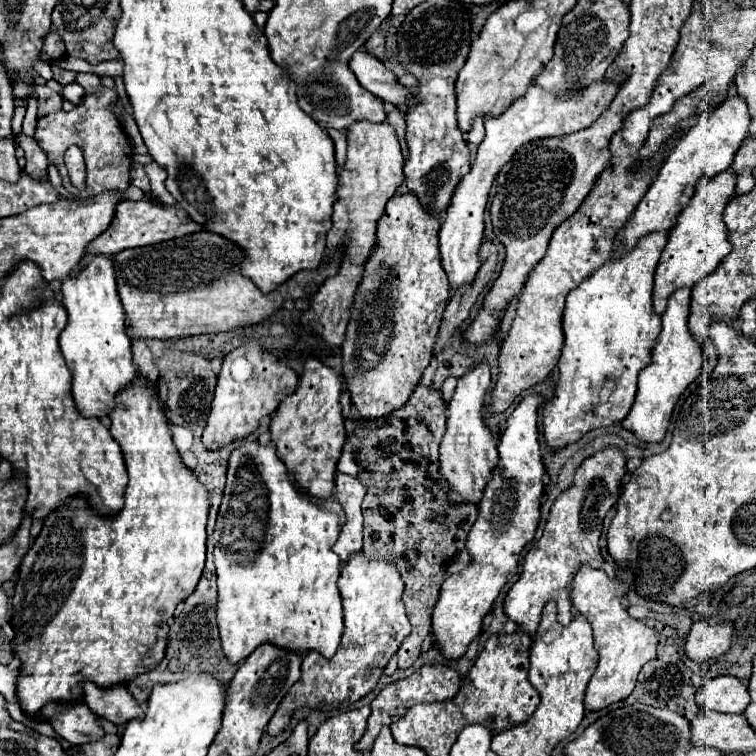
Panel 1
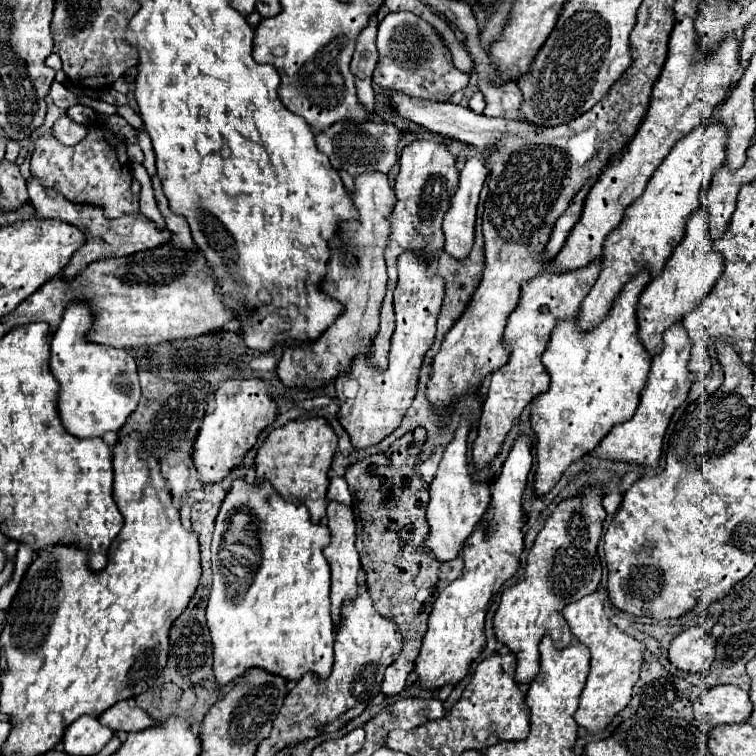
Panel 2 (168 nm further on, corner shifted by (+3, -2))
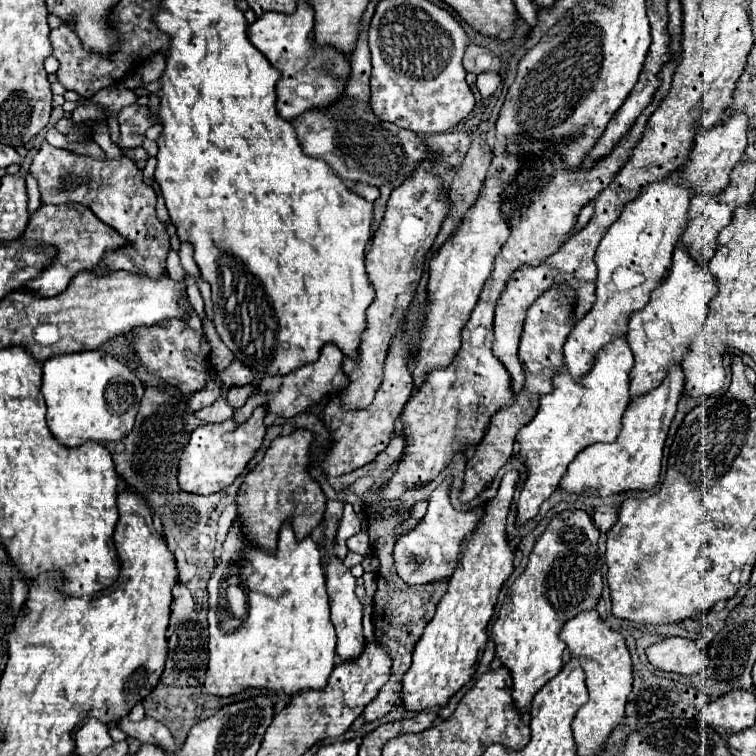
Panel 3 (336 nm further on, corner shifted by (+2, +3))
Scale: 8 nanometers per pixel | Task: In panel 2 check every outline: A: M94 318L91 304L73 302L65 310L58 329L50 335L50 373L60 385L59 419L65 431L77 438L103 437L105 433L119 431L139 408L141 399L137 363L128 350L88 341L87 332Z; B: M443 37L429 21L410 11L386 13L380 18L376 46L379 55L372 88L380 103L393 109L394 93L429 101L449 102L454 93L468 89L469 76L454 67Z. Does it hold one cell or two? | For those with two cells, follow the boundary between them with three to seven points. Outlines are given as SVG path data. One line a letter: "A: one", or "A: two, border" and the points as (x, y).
A: one
B: one

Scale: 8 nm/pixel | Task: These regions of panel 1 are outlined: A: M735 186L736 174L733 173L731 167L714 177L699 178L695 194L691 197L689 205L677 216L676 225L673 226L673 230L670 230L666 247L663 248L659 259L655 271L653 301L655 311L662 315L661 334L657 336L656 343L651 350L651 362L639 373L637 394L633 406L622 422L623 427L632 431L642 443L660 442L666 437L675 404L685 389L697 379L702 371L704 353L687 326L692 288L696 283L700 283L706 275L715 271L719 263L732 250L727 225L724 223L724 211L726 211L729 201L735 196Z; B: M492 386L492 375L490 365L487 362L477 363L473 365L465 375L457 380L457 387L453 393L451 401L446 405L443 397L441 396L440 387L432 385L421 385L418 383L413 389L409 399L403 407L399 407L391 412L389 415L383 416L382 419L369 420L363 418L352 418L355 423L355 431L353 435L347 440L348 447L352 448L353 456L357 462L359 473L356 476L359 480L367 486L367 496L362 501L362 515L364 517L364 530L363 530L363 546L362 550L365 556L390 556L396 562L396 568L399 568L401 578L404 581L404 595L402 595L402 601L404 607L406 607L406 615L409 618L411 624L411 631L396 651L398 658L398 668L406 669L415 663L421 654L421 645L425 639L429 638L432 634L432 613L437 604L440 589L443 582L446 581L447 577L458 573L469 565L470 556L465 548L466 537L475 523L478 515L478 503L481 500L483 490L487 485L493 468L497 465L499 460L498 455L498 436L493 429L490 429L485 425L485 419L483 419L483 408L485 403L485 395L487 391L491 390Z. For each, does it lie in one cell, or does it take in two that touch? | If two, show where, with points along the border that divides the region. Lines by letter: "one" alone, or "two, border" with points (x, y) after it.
A: two, border (691, 288), (686, 285), (680, 286), (667, 299), (662, 314)
B: two, border (446, 405), (445, 429), (438, 447), (439, 472), (448, 483), (451, 501), (477, 504)

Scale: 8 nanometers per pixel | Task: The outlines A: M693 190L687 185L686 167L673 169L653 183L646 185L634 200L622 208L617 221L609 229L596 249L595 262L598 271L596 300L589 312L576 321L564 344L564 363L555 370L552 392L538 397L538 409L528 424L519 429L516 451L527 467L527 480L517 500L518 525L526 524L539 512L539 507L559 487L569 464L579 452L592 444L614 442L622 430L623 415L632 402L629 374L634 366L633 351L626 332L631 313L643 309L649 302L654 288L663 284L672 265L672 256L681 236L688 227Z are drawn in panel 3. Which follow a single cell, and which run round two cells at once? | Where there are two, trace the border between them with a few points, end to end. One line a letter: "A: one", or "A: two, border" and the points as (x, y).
A: two, border (624, 334), (616, 333), (593, 355), (588, 370), (579, 376), (574, 376), (564, 362)

